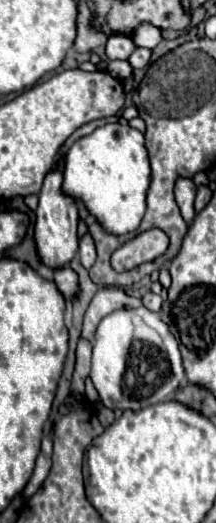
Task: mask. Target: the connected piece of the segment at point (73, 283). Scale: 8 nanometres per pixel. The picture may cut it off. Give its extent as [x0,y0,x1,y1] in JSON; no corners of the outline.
[53,267,79,301]

